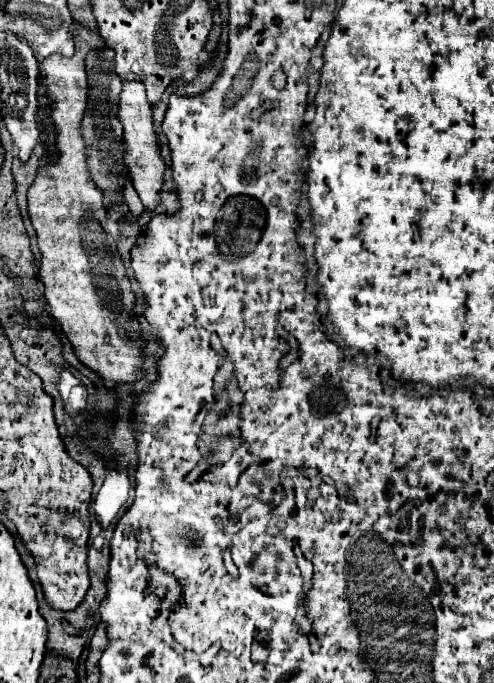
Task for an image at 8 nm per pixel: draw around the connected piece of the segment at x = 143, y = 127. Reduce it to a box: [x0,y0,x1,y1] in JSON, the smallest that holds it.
[118,82,164,212]

